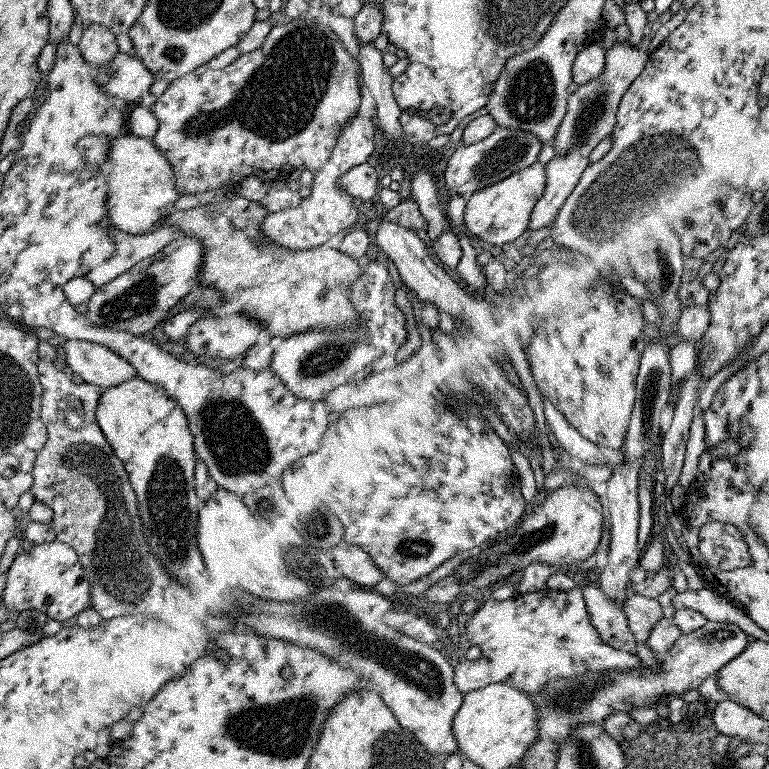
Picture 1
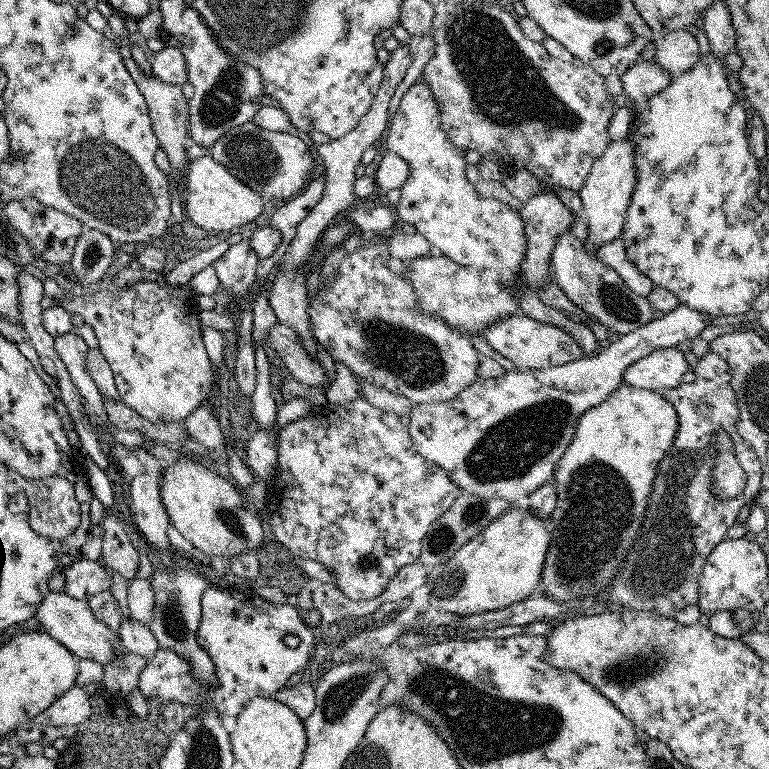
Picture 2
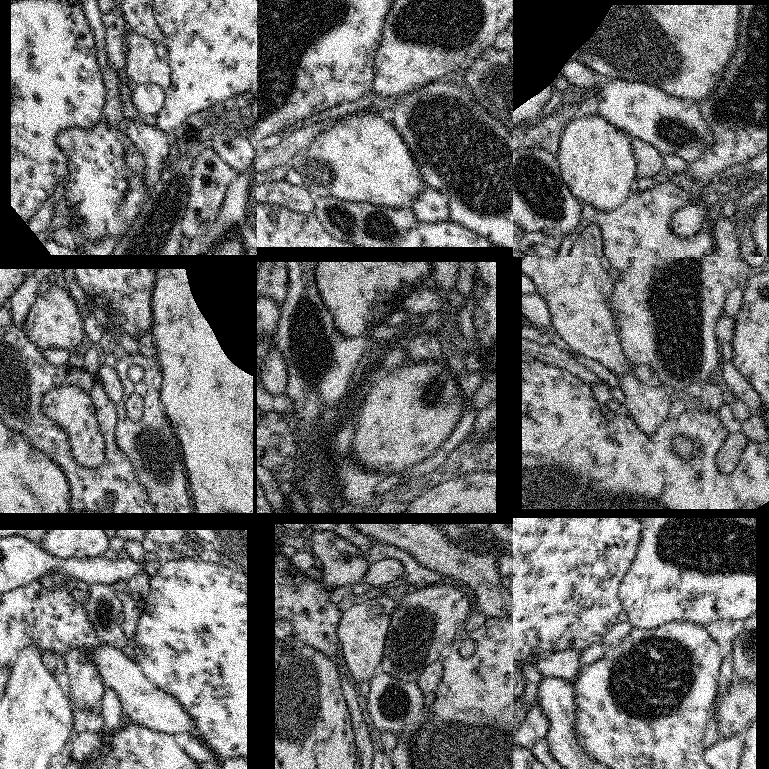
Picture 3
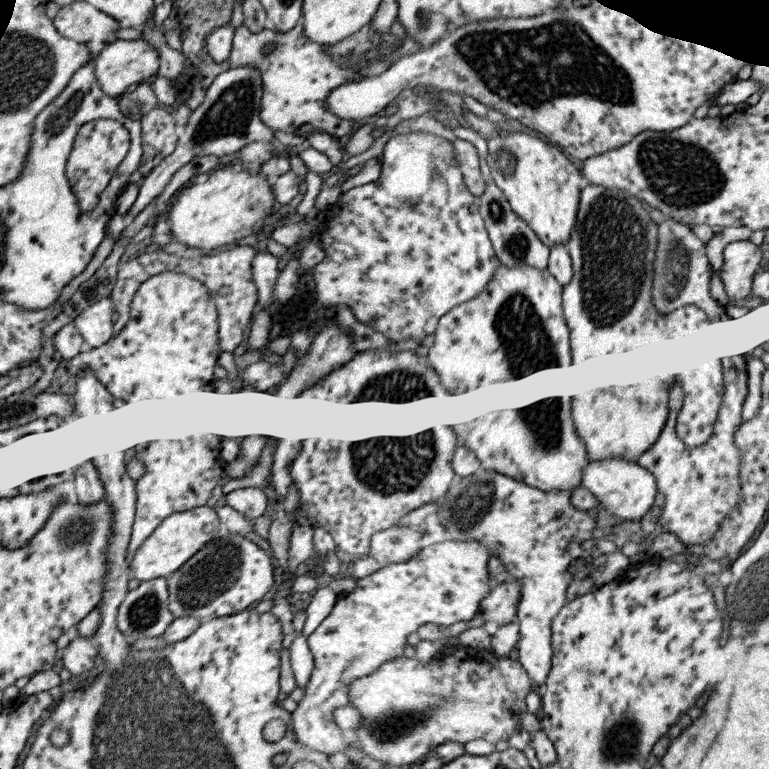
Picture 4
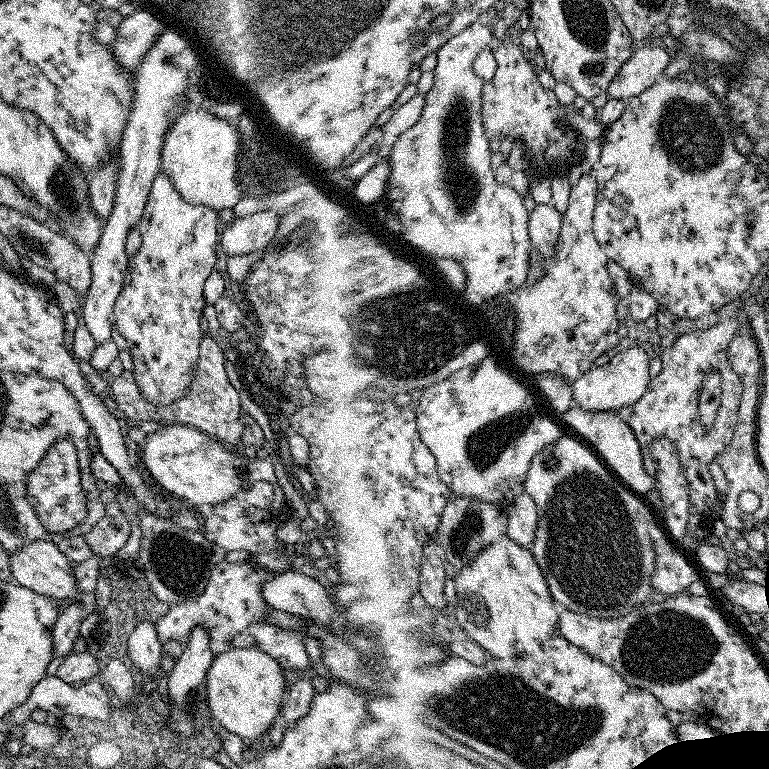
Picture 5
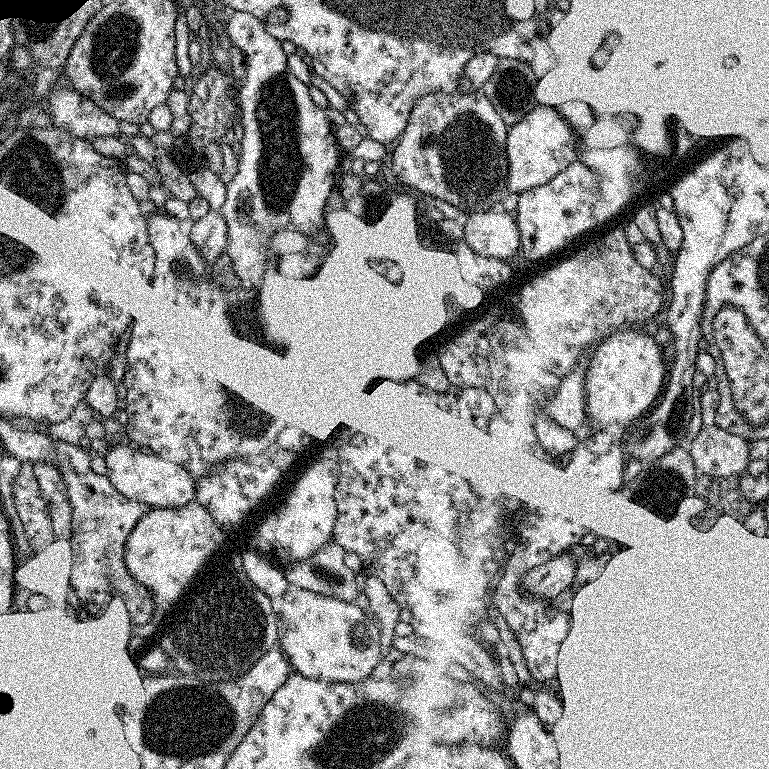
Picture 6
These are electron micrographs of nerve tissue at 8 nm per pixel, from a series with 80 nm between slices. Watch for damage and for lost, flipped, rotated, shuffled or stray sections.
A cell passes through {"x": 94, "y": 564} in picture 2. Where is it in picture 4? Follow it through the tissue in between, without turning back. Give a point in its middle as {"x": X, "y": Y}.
{"x": 138, "y": 105}

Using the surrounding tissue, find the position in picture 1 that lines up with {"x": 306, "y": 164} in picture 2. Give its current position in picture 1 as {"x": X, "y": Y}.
{"x": 440, "y": 172}

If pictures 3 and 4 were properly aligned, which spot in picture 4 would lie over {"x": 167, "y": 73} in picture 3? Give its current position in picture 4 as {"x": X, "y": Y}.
{"x": 96, "y": 339}

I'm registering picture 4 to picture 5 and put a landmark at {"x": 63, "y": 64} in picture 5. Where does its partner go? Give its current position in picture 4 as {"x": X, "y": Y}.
{"x": 30, "y": 607}

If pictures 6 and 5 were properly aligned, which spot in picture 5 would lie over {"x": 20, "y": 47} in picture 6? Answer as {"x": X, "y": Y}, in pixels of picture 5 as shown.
{"x": 664, "y": 3}

